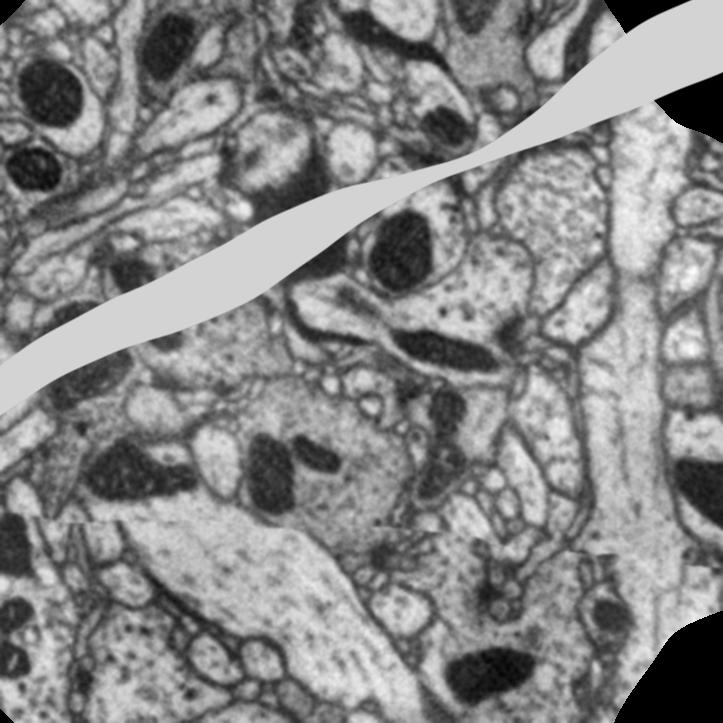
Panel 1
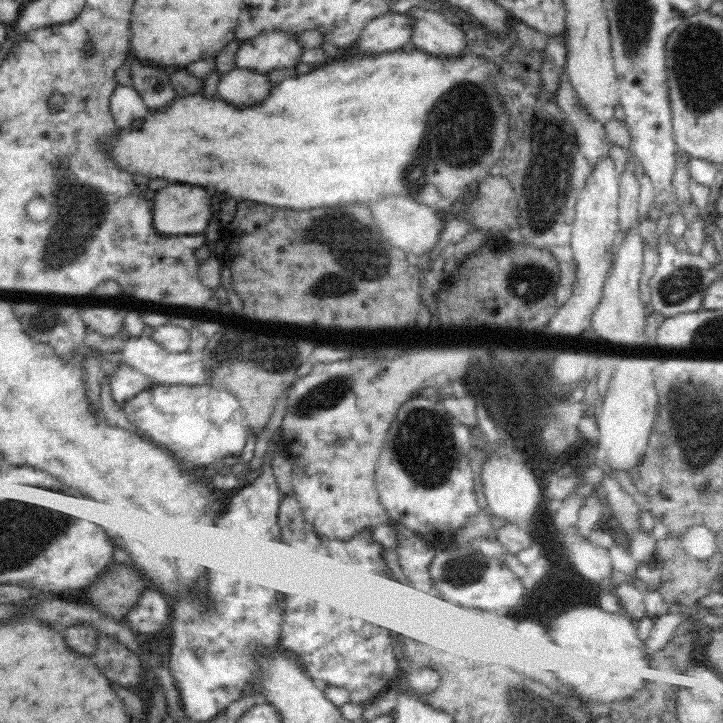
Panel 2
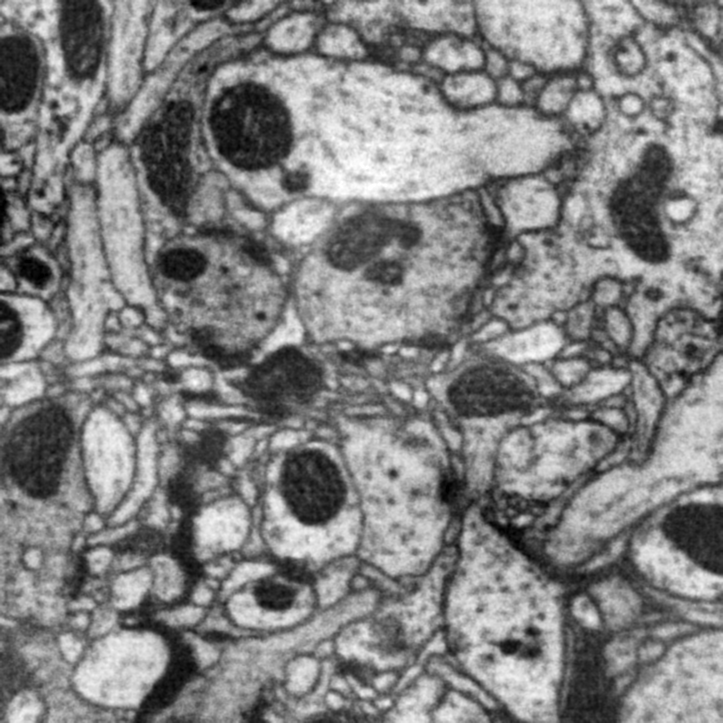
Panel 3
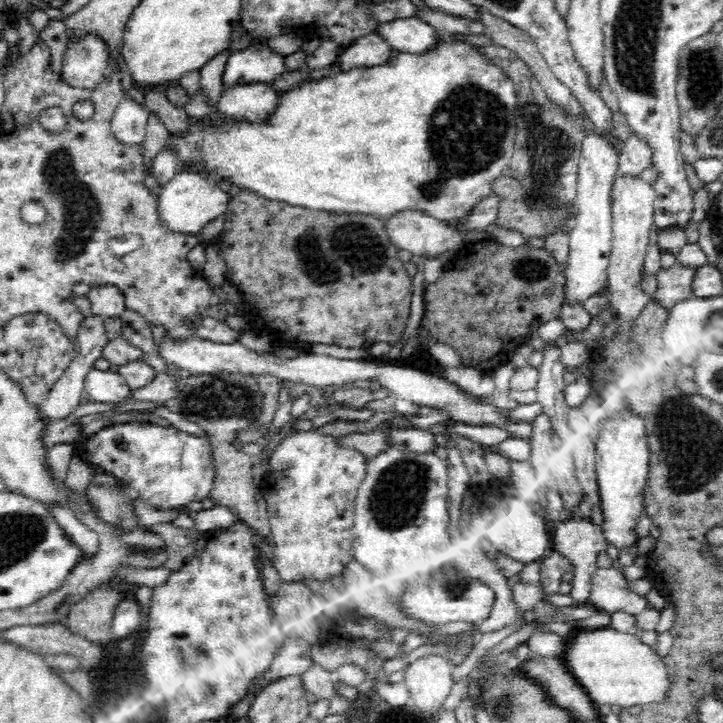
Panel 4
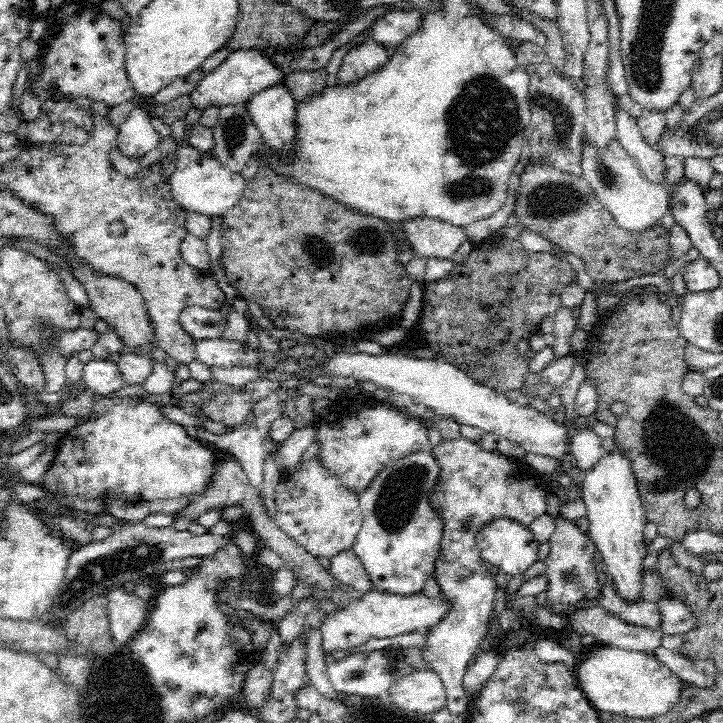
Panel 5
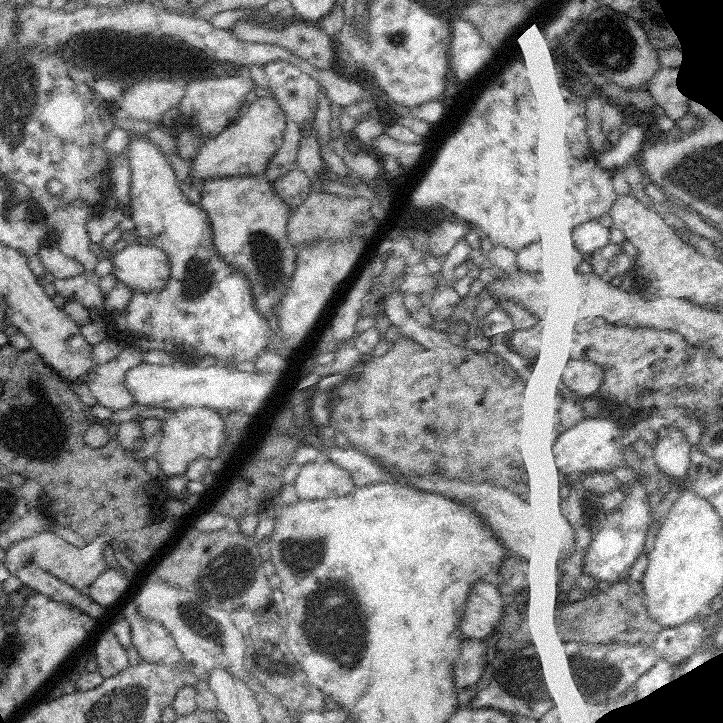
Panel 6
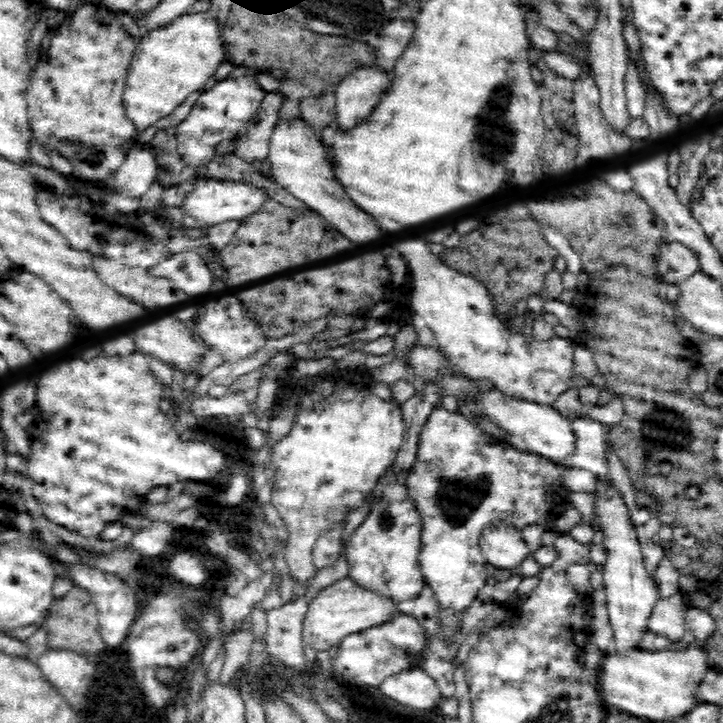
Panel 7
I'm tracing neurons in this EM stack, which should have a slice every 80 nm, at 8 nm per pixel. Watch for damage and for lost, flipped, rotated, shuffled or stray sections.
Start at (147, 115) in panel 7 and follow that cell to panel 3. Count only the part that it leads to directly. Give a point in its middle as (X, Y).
(523, 14)

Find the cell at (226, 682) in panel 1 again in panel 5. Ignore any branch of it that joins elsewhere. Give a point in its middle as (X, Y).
(245, 72)

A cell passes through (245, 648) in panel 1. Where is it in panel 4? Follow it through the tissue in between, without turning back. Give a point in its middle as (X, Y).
(248, 102)

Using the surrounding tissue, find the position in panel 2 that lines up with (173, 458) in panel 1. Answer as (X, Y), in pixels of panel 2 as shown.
(431, 180)

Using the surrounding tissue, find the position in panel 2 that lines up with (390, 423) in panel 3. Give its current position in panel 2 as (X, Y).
(348, 377)

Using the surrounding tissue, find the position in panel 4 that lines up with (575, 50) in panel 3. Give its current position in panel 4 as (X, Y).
(139, 55)

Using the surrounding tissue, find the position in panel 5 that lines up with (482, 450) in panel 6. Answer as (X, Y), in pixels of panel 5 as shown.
(281, 212)

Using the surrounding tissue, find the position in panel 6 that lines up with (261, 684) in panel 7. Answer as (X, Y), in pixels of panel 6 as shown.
(300, 41)

